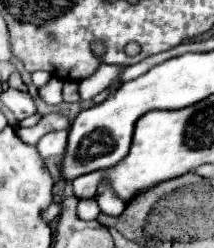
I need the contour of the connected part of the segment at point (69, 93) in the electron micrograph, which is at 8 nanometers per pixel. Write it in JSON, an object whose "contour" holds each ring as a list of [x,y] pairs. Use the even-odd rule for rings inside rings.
{"contour":[[[73,80],[64,81],[62,94],[65,102],[75,103],[81,100],[78,92],[78,83]]]}

